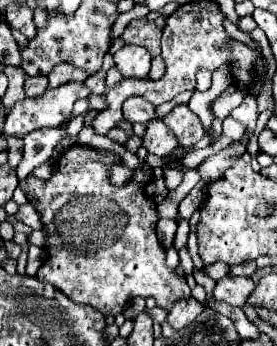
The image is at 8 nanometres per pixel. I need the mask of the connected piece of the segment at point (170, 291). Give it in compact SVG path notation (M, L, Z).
M71 146L63 158L59 158L57 170L50 179L28 176L25 180L19 180L18 186L26 197L37 200L37 212L41 214L41 220L49 232L49 240L45 244L49 260L45 260L45 264L39 268L37 280L53 284L79 304L91 304L95 310L103 312L103 316L121 314L125 302L137 296L144 299L153 296L157 306L169 310L176 300L191 297L191 288L181 276L177 276L175 269L165 266L165 249L155 234L159 214L155 210L155 202L145 194L145 186L153 180L153 168L135 168L127 186L113 186L109 182L109 168L113 164L121 164L113 152L101 154L97 148Z

